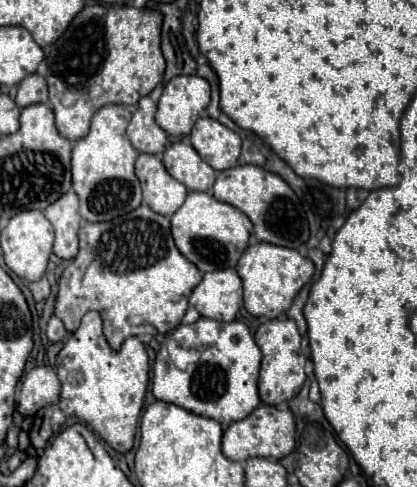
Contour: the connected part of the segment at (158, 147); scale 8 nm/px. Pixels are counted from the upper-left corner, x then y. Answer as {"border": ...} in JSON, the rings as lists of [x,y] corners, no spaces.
{"border":[[[142,97],[138,101],[136,111],[132,115],[132,121],[126,129],[130,143],[140,153],[156,155],[156,153],[162,153],[166,147],[168,135],[156,125],[154,115],[156,115],[156,103],[150,97]]]}

